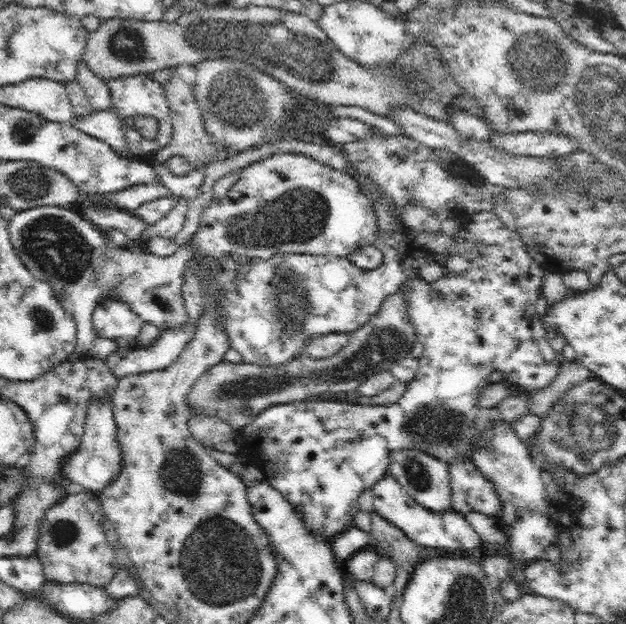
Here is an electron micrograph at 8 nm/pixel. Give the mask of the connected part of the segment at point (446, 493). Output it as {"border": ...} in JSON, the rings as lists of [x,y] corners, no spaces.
{"border":[[[400,448],[392,452],[388,474],[403,486],[403,490],[412,496],[423,508],[432,512],[453,511],[452,490],[449,480],[448,464],[413,448]]]}

